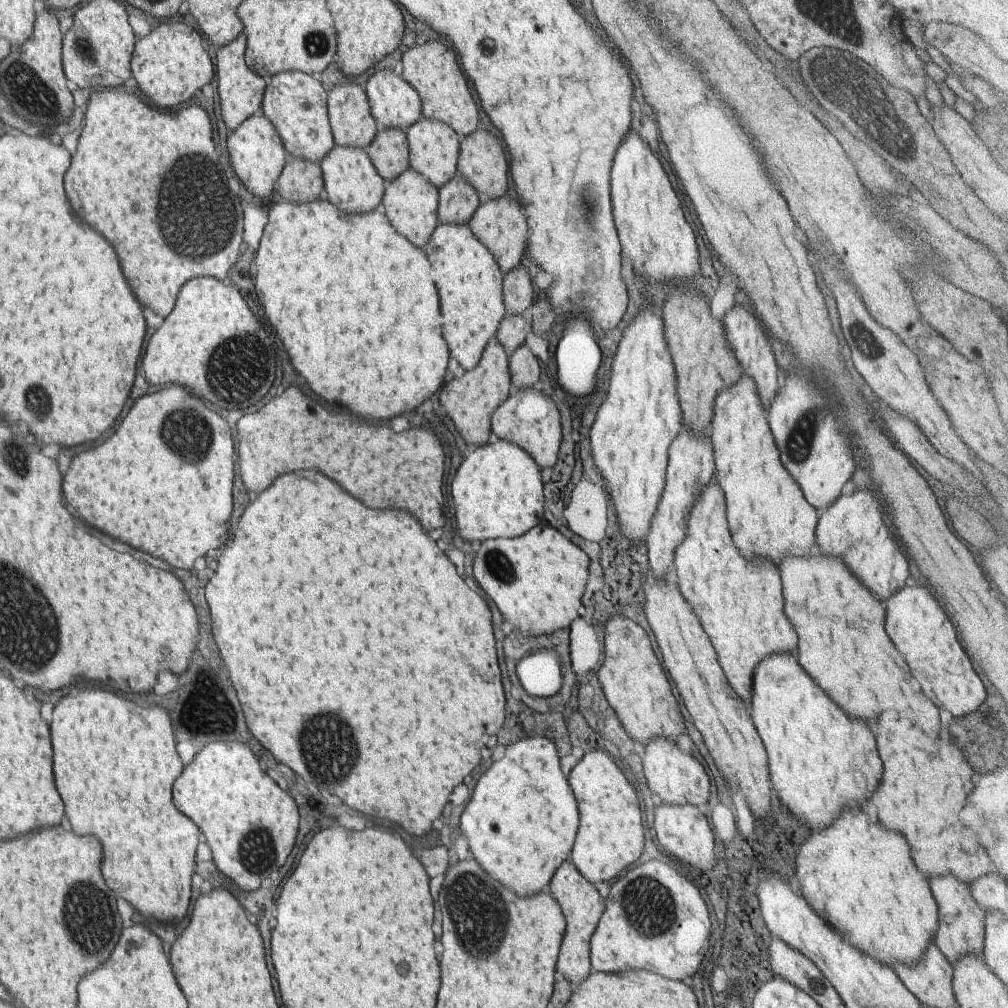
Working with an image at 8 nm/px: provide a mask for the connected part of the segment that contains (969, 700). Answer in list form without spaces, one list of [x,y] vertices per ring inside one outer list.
[[[908,584],[891,595],[886,604],[886,632],[904,654],[912,676],[920,682],[922,692],[932,700],[932,704],[948,710],[956,718],[976,712],[986,700],[986,689],[967,652],[958,642],[954,625],[941,603],[926,588]]]

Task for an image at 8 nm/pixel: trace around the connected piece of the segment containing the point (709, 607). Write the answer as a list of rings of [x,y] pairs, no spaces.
[[[716,476],[713,481],[697,496],[695,505],[692,507],[690,520],[688,521],[687,534],[682,541],[682,544],[675,550],[674,555],[674,577],[676,580],[677,587],[682,593],[682,596],[686,599],[689,607],[696,613],[699,618],[700,624],[704,629],[704,632],[708,635],[724,674],[726,675],[727,681],[730,686],[734,689],[734,692],[747,704],[748,712],[751,714],[751,694],[753,687],[753,676],[755,673],[755,666],[764,658],[776,653],[788,653],[789,655],[796,655],[797,652],[797,632],[795,628],[790,624],[786,613],[784,612],[784,597],[783,597],[783,586],[781,583],[781,574],[778,566],[774,565],[771,561],[760,561],[755,559],[749,561],[740,551],[736,548],[733,543],[730,529],[726,518],[726,507],[724,500],[723,490],[717,483]]]

